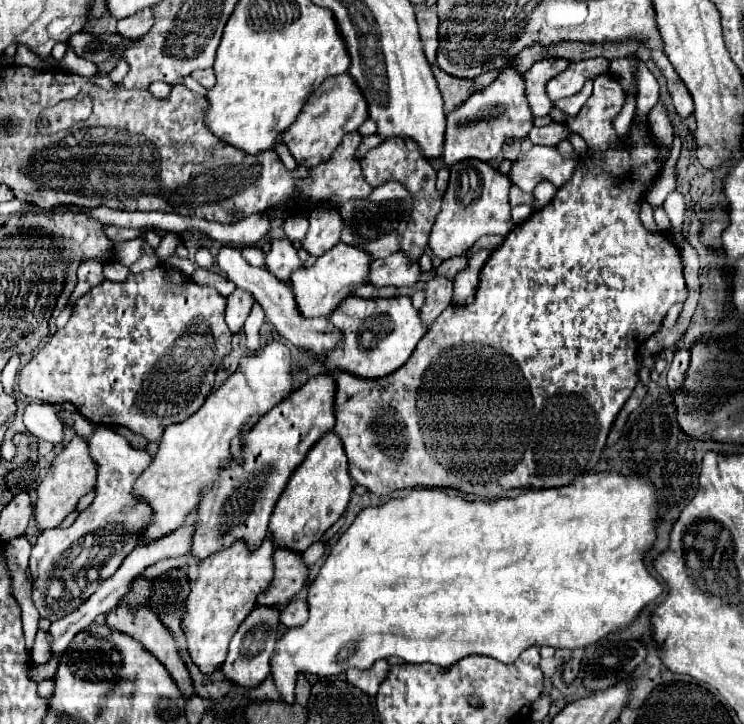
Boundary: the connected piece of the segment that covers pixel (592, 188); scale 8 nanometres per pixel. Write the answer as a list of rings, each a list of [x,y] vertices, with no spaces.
[[[642,124],[642,126],[630,126],[628,130],[628,140],[622,144],[622,148],[618,152],[614,150],[608,150],[608,152],[590,152],[586,150],[584,154],[580,154],[580,164],[576,166],[572,178],[558,188],[554,200],[534,212],[526,222],[518,224],[504,240],[504,244],[500,248],[496,248],[490,256],[490,260],[484,264],[482,268],[482,274],[480,274],[480,286],[476,290],[476,298],[474,298],[474,304],[470,306],[450,306],[446,308],[438,320],[434,322],[434,326],[428,330],[428,334],[418,342],[414,354],[410,356],[410,360],[398,368],[396,372],[392,372],[390,376],[382,378],[382,380],[362,380],[362,378],[356,378],[356,376],[350,376],[346,372],[340,372],[340,374],[334,374],[334,380],[336,380],[336,396],[334,396],[334,416],[336,416],[336,424],[332,428],[332,432],[342,440],[342,446],[346,444],[346,456],[348,456],[348,466],[350,466],[350,476],[364,488],[368,488],[372,494],[390,494],[394,490],[402,490],[402,488],[416,488],[416,486],[422,486],[422,488],[454,488],[454,490],[460,490],[460,492],[466,492],[466,494],[476,494],[476,496],[482,496],[482,498],[500,498],[506,490],[514,490],[514,488],[556,488],[556,486],[566,486],[570,482],[574,482],[576,478],[588,474],[598,458],[600,458],[600,452],[604,448],[604,442],[606,442],[606,436],[610,432],[610,426],[616,418],[616,414],[620,412],[620,408],[624,406],[624,402],[630,398],[634,386],[636,386],[636,370],[638,370],[638,362],[636,362],[636,352],[640,348],[640,344],[644,344],[660,326],[662,326],[662,320],[666,316],[666,312],[670,310],[672,304],[676,302],[684,302],[686,296],[688,296],[688,290],[686,290],[686,282],[684,282],[684,270],[682,270],[682,260],[680,260],[680,250],[672,244],[672,240],[662,234],[662,232],[646,232],[642,222],[640,222],[640,206],[642,206],[642,200],[644,200],[644,194],[646,190],[654,184],[654,180],[658,176],[662,176],[664,172],[664,156],[662,152],[658,150],[658,144],[652,140],[652,134],[650,134],[650,128],[648,124]]]

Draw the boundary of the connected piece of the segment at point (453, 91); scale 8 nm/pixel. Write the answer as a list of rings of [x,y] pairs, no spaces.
[[[432,66],[432,70],[438,80],[438,88],[442,92],[442,98],[444,98],[446,114],[452,112],[454,108],[458,108],[460,104],[464,104],[474,92],[490,86],[498,78],[498,74],[502,72],[502,70],[494,70],[494,72],[484,72],[482,76],[474,78],[474,80],[454,80],[454,76],[444,76],[444,72],[438,72],[438,68],[434,68],[434,66]]]

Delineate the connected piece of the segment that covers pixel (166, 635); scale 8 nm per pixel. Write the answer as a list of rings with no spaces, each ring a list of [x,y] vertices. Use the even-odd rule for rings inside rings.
[[[114,608],[108,618],[106,618],[106,626],[112,626],[112,628],[118,628],[120,632],[128,634],[128,636],[134,636],[136,640],[140,640],[154,656],[158,656],[158,660],[162,660],[162,664],[166,664],[168,672],[172,674],[172,678],[176,680],[178,688],[182,690],[182,696],[184,698],[192,698],[196,694],[194,690],[194,684],[192,684],[192,678],[190,678],[190,672],[188,672],[188,666],[186,662],[182,660],[180,656],[180,650],[178,650],[178,644],[176,640],[172,638],[172,634],[168,632],[168,628],[158,620],[156,612],[152,610],[146,610],[146,608],[138,608],[136,612],[132,612],[130,608]]]

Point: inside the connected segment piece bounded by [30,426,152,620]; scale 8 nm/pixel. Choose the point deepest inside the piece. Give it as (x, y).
(76, 556)

